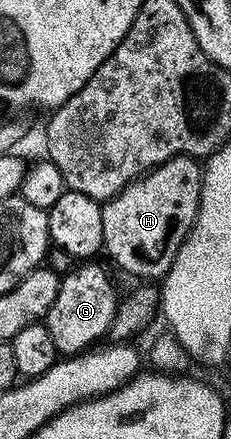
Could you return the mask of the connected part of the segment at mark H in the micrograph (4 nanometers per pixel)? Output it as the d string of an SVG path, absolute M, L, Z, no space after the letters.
M176 156L104 201L104 255L109 255L123 271L138 276L138 281L157 282L165 277L197 217L202 175L202 165L194 157Z

